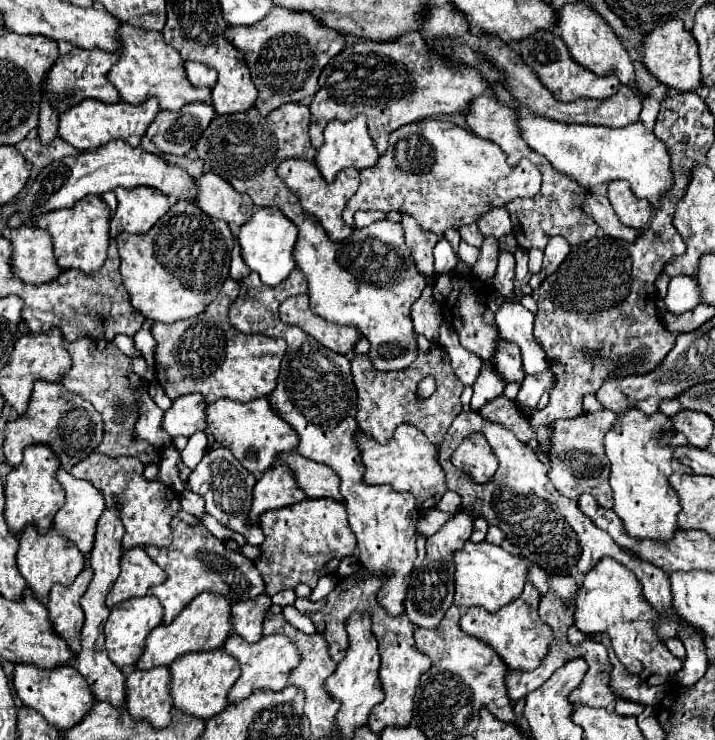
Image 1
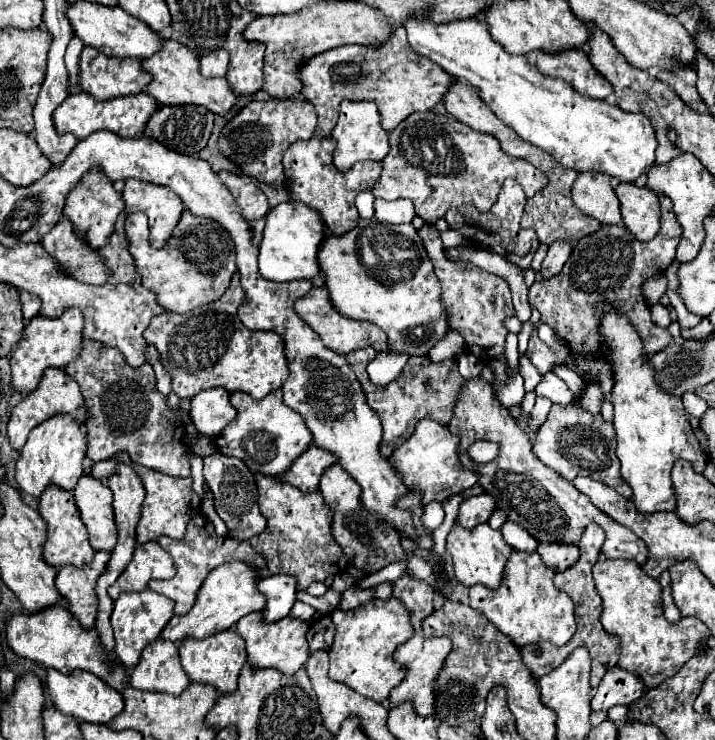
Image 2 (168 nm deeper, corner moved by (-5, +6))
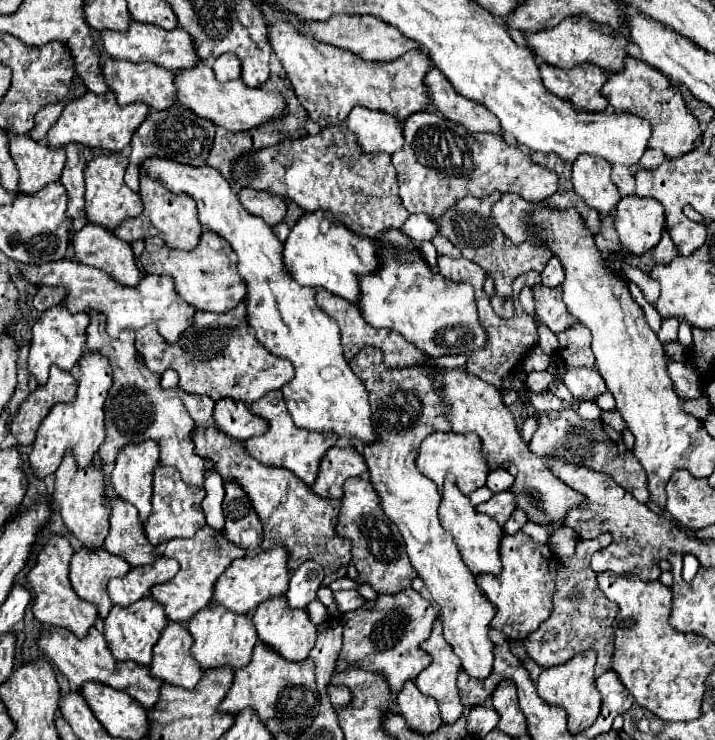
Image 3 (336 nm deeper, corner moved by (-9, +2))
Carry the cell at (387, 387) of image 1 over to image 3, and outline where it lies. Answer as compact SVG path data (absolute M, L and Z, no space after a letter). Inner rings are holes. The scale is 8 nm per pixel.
M365 347L359 351L349 365L375 401L371 407L373 427L379 441L373 443L373 447L363 447L361 453L371 471L371 483L381 499L381 507L397 525L417 575L425 581L431 599L441 609L445 641L453 647L471 677L485 679L493 671L493 641L489 639L489 623L495 615L493 605L481 595L481 591L477 591L473 573L465 567L465 563L461 563L451 535L445 533L439 523L437 507L441 497L437 493L437 485L421 475L415 467L415 459L411 459L429 433L451 431L451 421L447 419L447 407L441 391L433 387L435 381L433 375L429 375L429 367L389 371L383 365L381 351L375 347Z

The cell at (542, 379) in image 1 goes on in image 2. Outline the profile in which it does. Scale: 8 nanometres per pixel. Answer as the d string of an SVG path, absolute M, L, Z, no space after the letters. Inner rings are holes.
M545 373L543 381L535 387L535 393L551 399L555 405L563 405L563 407L569 407L569 405L577 403L577 397L571 393L567 383L561 381L555 373Z

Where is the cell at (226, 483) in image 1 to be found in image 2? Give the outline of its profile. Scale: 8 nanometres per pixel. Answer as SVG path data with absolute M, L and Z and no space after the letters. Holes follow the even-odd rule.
M221 453L209 455L205 459L205 467L203 467L203 477L209 485L209 489L213 491L215 497L215 511L219 513L219 517L225 521L227 529L229 529L229 537L235 537L237 541L249 541L251 537L259 535L267 521L259 511L257 505L257 485L253 479L253 473L245 467L245 463L241 463L235 457L227 457Z

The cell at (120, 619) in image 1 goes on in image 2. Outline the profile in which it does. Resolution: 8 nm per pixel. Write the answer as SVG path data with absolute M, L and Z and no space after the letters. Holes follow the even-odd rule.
M151 589L141 593L123 593L113 603L113 613L111 613L111 627L115 635L115 649L113 649L115 657L123 665L135 667L139 663L141 651L159 637L159 633L165 629L171 617L173 617L173 601L167 599L165 595L157 595Z

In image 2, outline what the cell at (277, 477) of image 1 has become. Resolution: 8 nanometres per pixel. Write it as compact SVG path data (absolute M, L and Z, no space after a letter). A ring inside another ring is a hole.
M309 447L293 465L287 473L279 475L281 481L291 483L293 487L305 491L305 493L313 493L319 491L319 481L321 475L325 473L327 467L331 467L333 463L337 463L337 457L331 451L325 451L321 447Z

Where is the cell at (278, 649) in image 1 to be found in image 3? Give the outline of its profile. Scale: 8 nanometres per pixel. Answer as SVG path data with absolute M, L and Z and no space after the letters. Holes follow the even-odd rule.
M281 597L281 599L267 599L265 603L261 603L261 607L255 609L251 621L253 621L255 629L257 629L259 641L265 643L275 653L279 653L285 661L293 661L293 663L305 661L309 651L311 651L311 647L315 645L317 629L309 621L307 611L305 609L289 611L289 607L285 607L285 597Z

